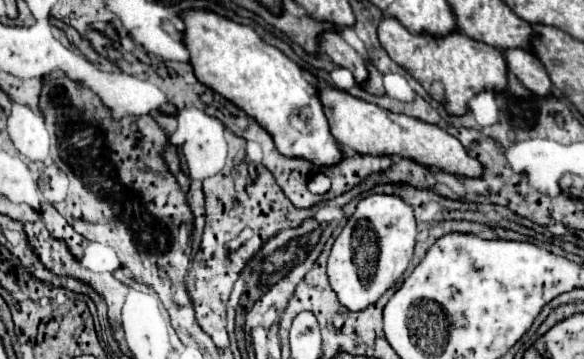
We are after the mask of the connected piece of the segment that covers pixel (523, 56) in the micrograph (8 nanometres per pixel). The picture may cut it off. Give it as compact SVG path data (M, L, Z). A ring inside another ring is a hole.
M506 49L504 59L508 65L508 71L514 73L532 93L538 93L538 95L552 93L552 81L544 65L538 61L534 53L526 49Z

